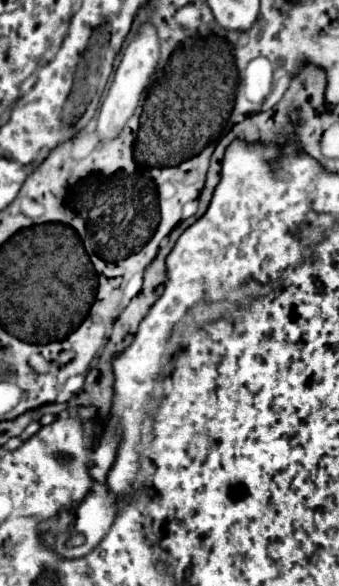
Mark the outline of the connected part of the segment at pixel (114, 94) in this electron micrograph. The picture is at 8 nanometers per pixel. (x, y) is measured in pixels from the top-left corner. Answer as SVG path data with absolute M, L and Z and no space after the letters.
M145 21L141 25L141 29L137 31L137 35L133 37L133 41L129 41L129 45L125 47L123 59L115 71L113 83L107 91L107 97L99 109L99 123L97 123L97 133L101 139L113 139L117 137L117 133L123 129L123 125L127 123L127 119L133 115L139 95L143 93L143 89L151 83L151 77L155 73L159 61L159 37L157 37L157 27L151 21Z

